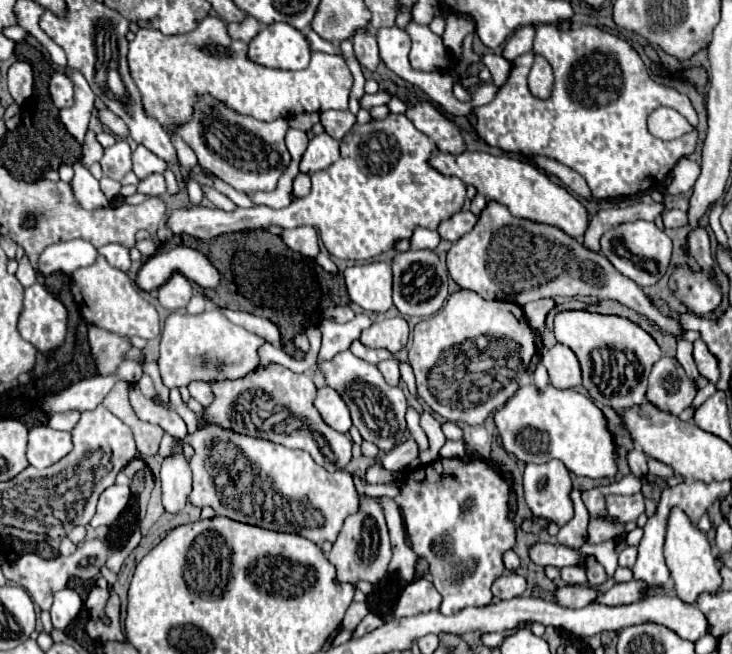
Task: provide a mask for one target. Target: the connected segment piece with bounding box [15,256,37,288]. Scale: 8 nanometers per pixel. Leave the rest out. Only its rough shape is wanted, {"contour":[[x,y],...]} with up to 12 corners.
{"contour":[[27,256],[19,262],[17,280],[27,288],[35,280],[35,270]]}

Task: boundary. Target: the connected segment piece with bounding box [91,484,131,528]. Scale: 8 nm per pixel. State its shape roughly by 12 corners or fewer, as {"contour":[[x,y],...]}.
{"contour":[[109,486],[91,526],[109,526],[129,502],[129,486]]}

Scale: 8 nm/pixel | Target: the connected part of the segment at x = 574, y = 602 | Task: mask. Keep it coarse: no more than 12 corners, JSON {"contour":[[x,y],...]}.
{"contour":[[559,586],[555,602],[569,608],[589,606],[599,592],[591,586]]}

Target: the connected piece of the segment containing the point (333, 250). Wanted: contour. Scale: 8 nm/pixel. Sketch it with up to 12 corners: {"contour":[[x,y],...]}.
{"contour":[[405,114],[355,124],[281,210],[171,212],[175,234],[313,226],[369,260],[461,210]]}

